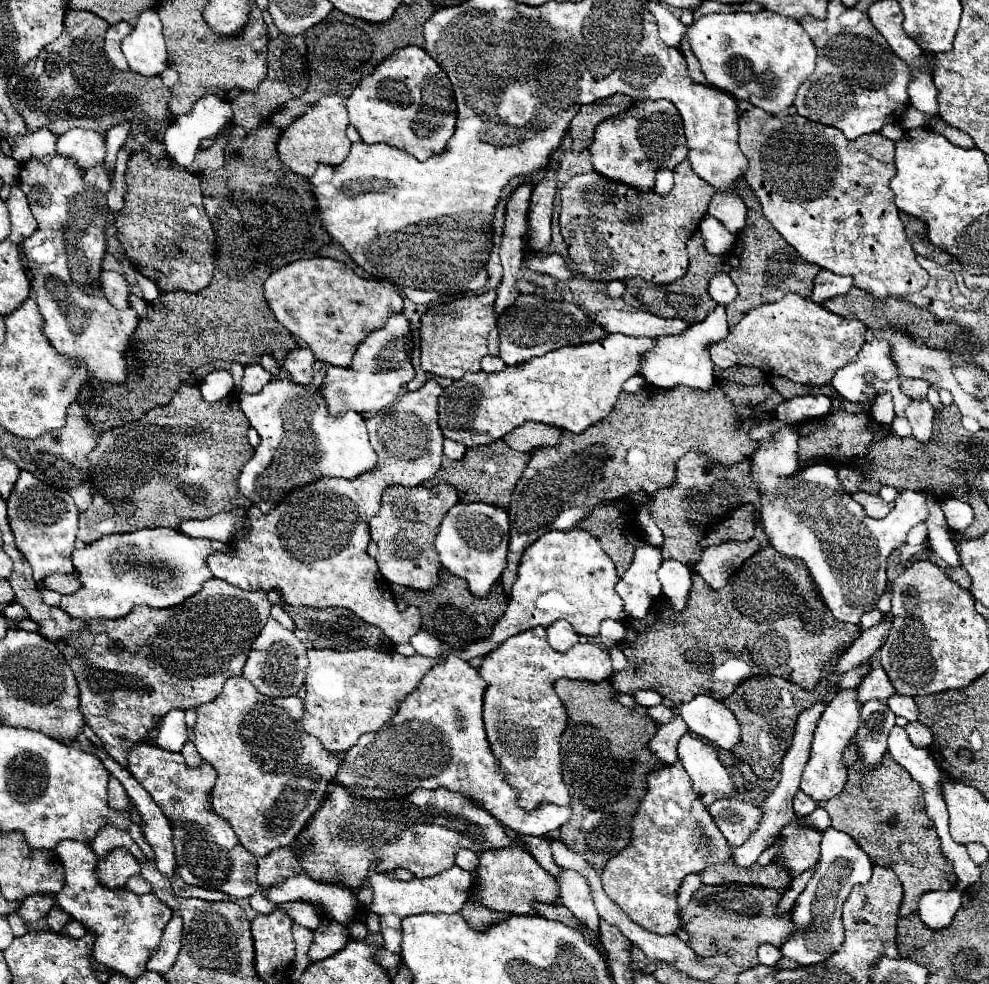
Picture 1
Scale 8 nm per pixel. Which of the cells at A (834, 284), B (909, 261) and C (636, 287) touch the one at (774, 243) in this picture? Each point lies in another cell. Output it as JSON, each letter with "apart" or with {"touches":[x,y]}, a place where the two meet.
{"A":{"touches":[813,282]},"B":{"touches":[776,229]},"C":{"touches":[727,262]}}

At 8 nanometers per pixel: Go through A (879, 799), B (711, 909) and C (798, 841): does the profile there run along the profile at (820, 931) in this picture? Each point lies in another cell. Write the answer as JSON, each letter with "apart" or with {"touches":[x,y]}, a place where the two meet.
{"A":{"touches":[856,842]},"B":{"touches":[791,934]},"C":{"touches":[819,850]}}

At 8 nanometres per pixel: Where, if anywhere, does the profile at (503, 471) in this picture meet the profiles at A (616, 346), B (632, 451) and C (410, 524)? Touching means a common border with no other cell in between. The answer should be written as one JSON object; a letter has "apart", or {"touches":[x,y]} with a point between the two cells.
{"A":{"touches":[484,445]},"B":{"touches":[518,480]},"C":{"touches":[446,484]}}

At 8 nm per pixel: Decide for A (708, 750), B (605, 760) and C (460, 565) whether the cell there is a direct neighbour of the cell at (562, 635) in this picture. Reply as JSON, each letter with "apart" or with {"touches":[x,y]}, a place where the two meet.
{"A":"apart","B":"apart","C":"apart"}

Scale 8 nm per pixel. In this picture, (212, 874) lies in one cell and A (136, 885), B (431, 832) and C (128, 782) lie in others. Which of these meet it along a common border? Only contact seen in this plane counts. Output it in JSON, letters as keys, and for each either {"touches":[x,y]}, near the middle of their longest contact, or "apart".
{"A":"apart","B":{"touches":[255,876]},"C":{"touches":[160,810]}}

